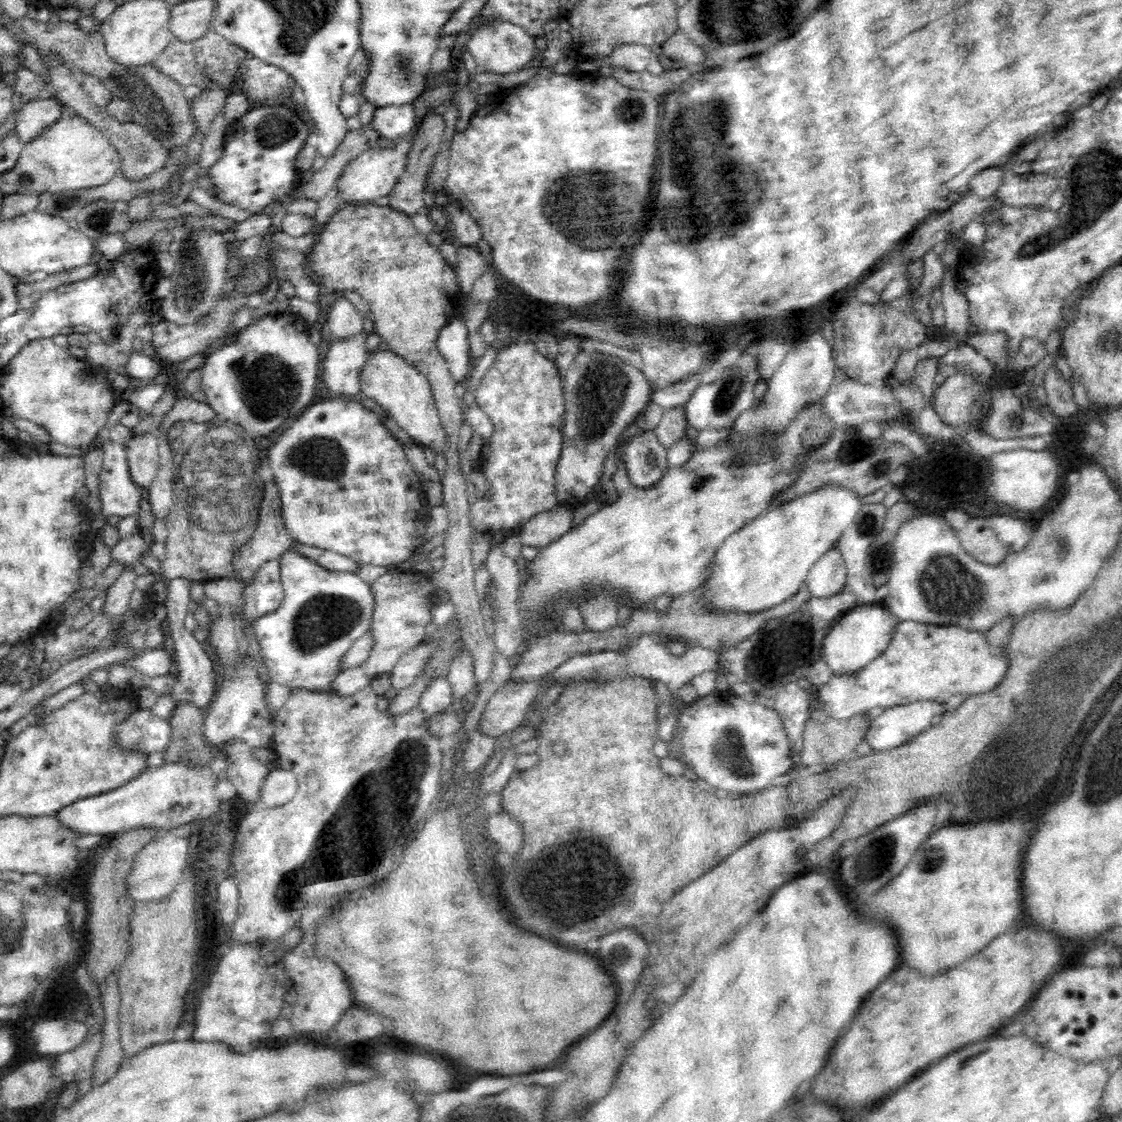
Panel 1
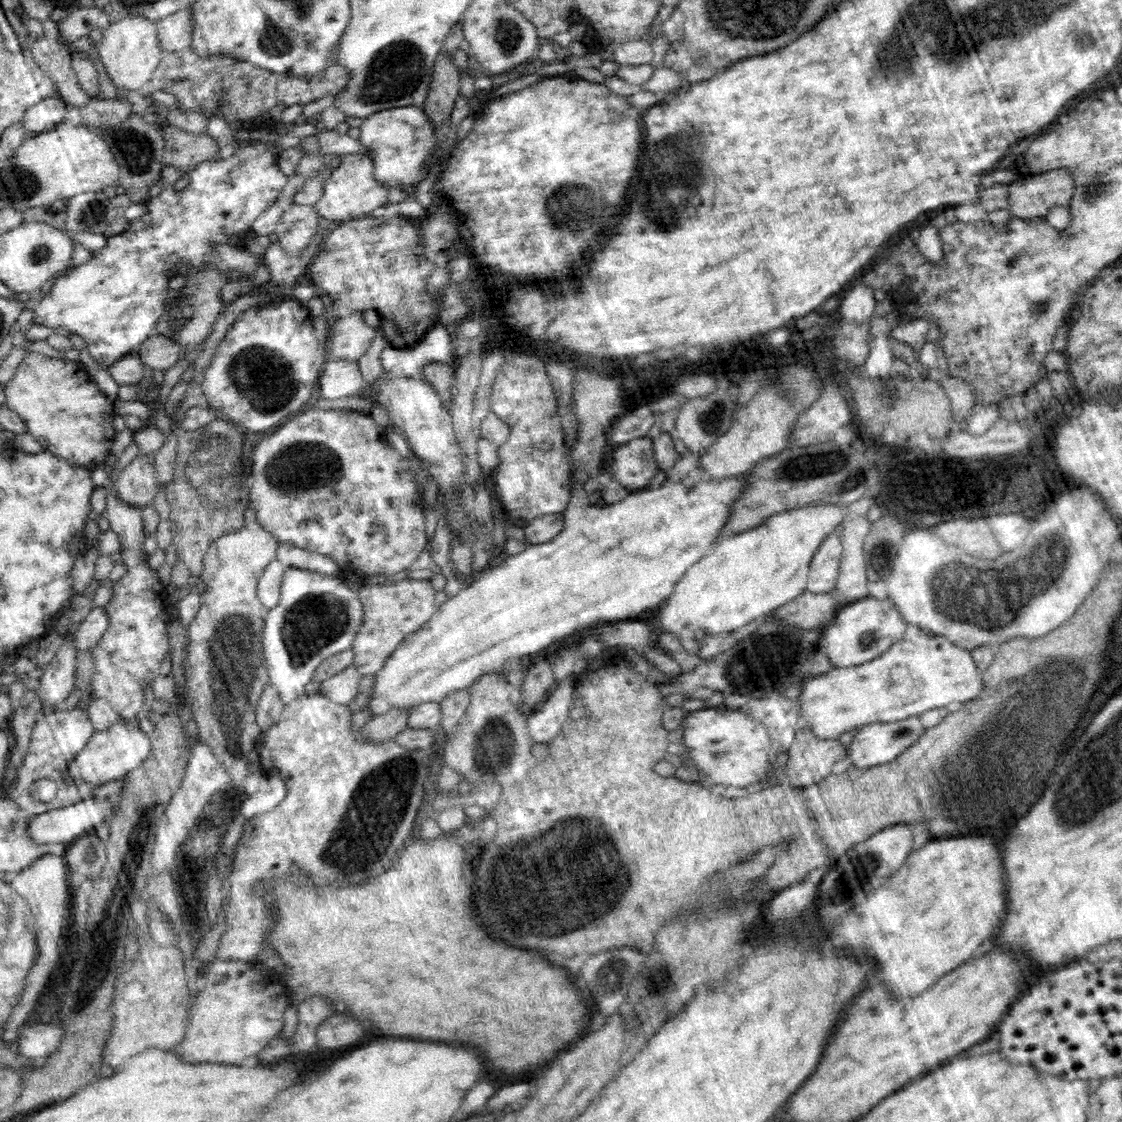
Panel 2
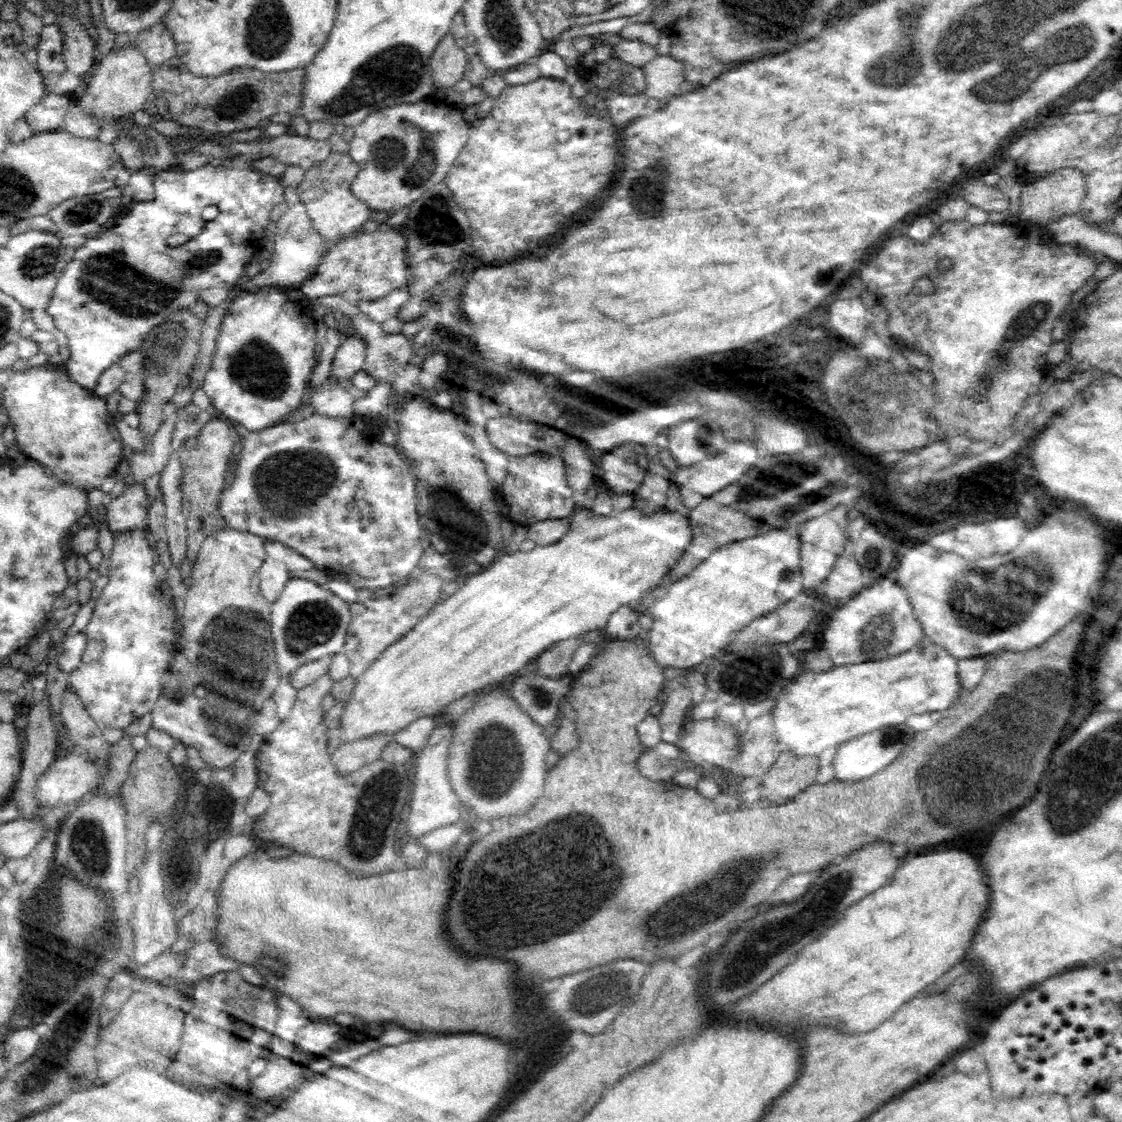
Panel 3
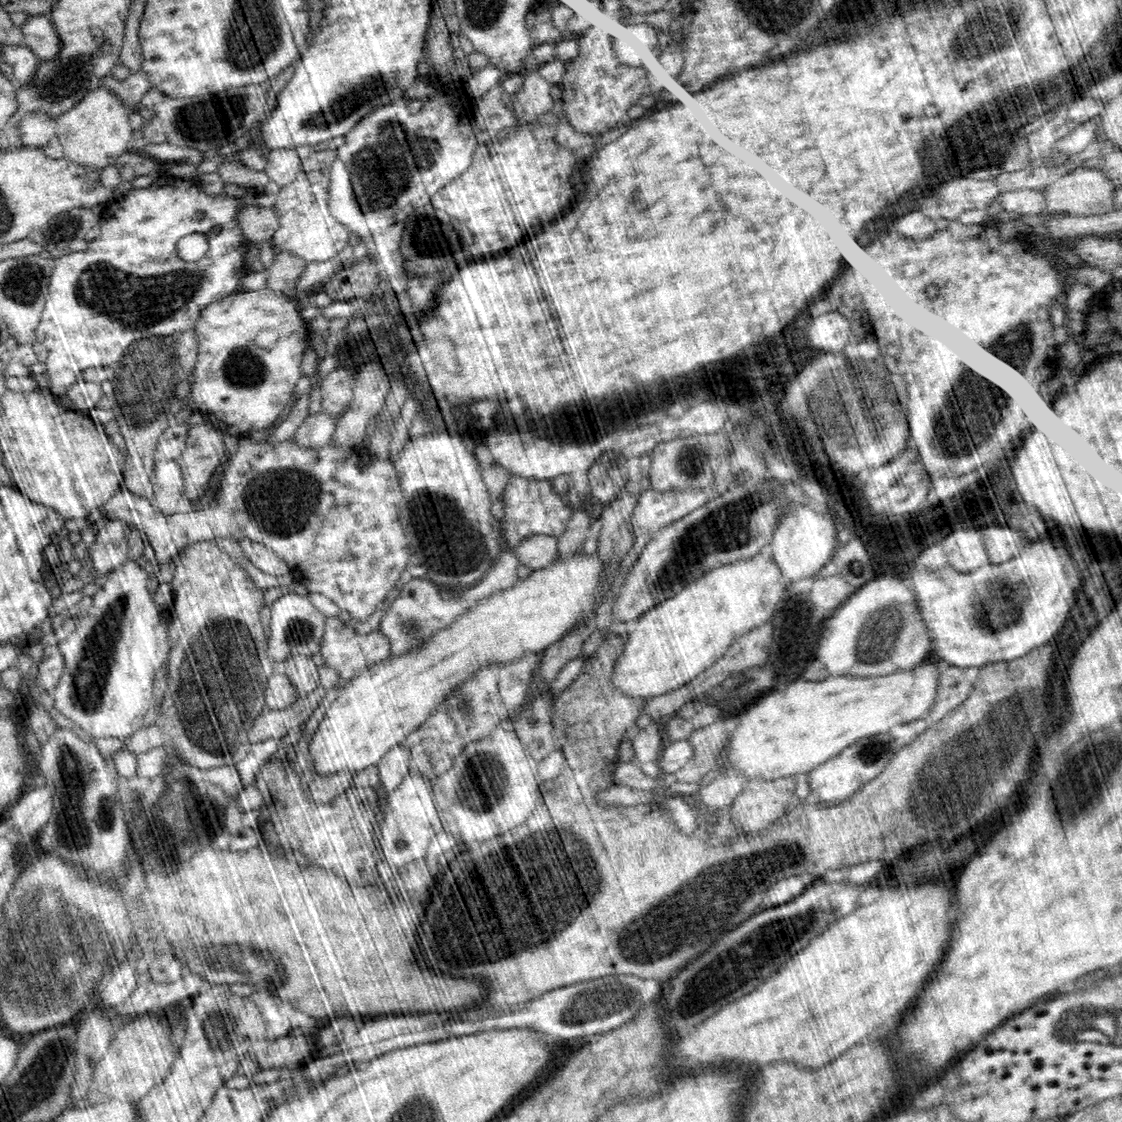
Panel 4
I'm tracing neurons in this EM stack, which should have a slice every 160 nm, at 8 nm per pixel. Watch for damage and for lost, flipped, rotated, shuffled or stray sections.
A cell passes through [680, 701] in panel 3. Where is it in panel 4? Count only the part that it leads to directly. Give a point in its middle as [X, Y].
[647, 747]

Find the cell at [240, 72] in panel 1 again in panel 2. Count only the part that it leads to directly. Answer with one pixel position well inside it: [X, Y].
[227, 88]

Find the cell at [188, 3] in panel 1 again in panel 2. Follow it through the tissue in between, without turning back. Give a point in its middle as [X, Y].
[174, 33]

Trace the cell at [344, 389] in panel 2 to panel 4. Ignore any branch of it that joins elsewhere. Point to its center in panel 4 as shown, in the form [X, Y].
[316, 432]

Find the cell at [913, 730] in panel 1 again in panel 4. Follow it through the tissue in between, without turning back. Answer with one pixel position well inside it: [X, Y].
[835, 780]

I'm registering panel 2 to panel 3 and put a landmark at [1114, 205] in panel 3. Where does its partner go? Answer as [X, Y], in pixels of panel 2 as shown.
[1114, 205]

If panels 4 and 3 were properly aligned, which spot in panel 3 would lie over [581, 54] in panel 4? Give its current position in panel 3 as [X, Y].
[585, 49]

